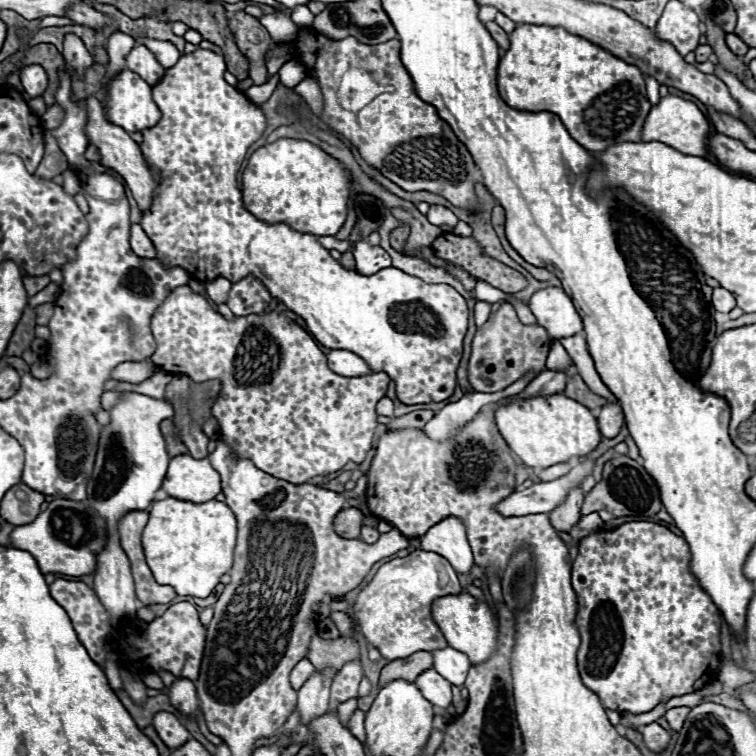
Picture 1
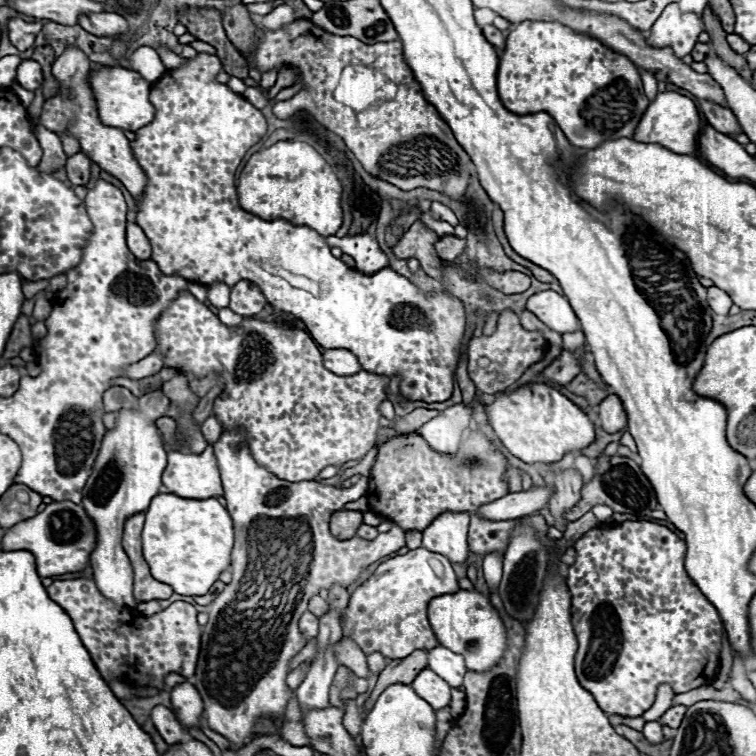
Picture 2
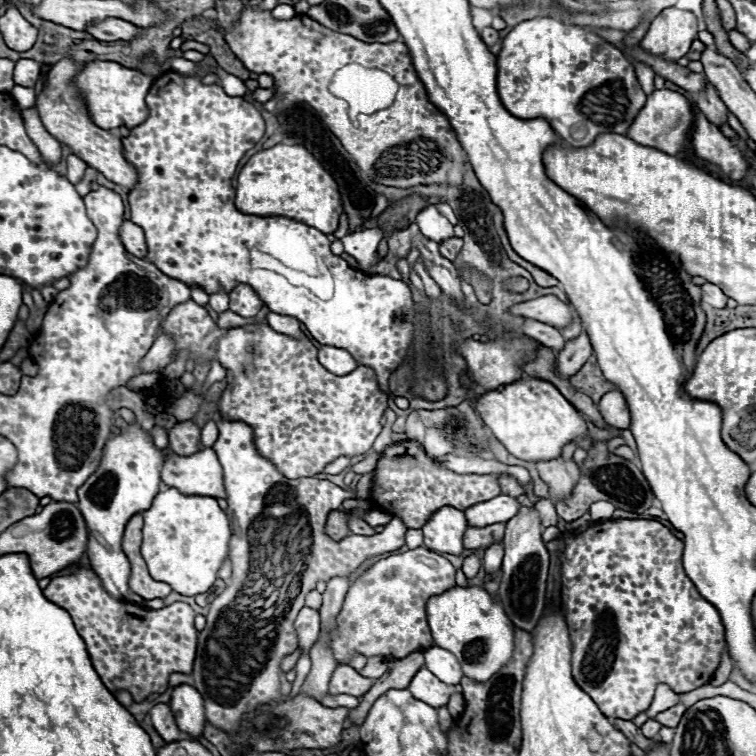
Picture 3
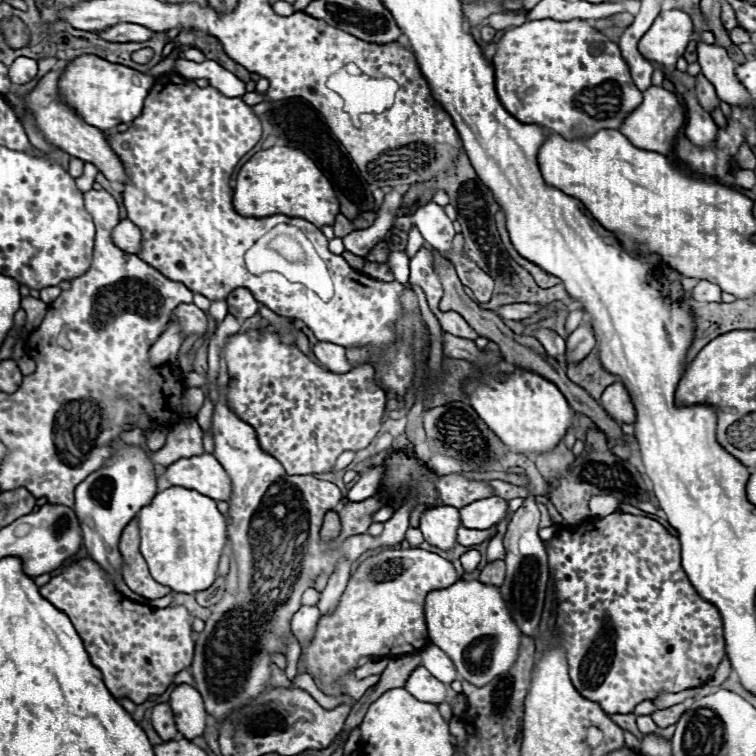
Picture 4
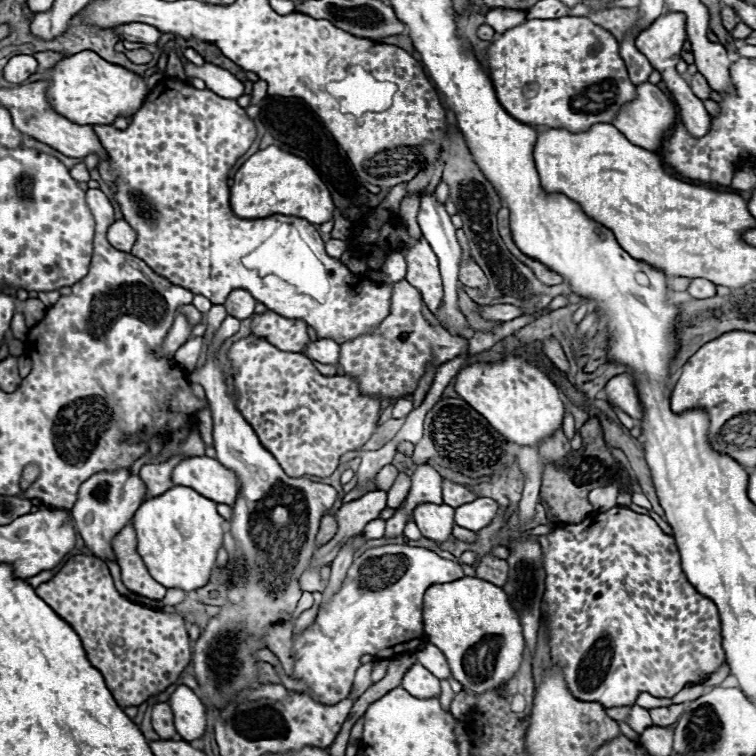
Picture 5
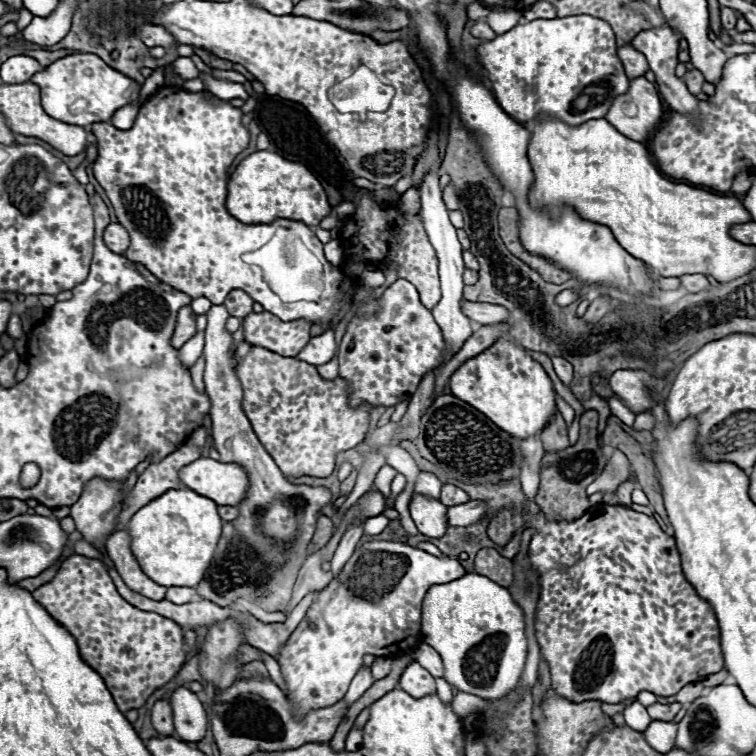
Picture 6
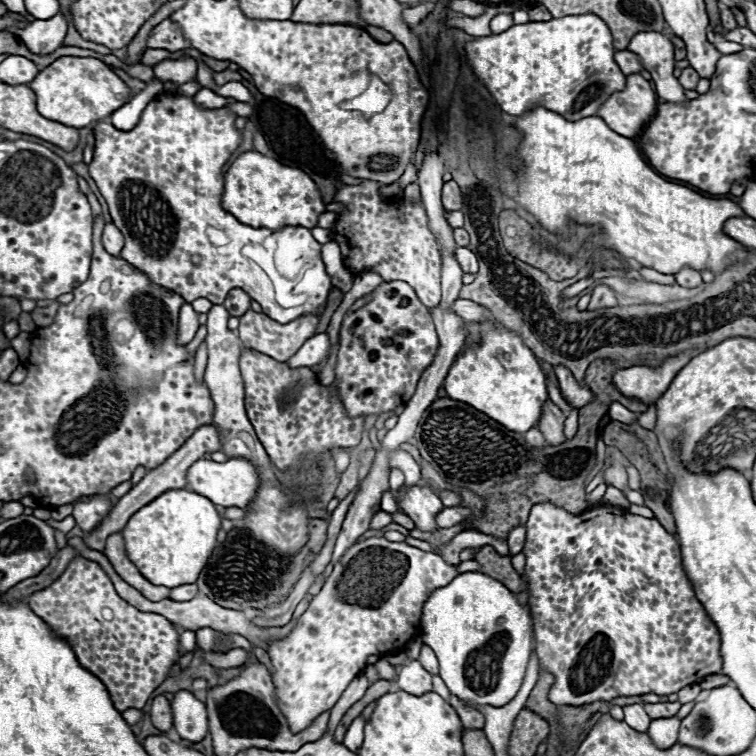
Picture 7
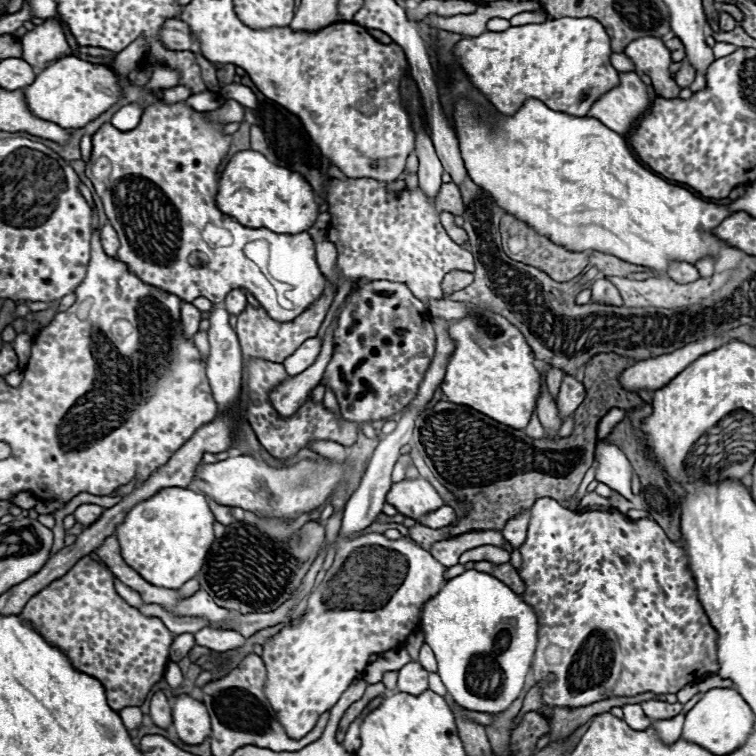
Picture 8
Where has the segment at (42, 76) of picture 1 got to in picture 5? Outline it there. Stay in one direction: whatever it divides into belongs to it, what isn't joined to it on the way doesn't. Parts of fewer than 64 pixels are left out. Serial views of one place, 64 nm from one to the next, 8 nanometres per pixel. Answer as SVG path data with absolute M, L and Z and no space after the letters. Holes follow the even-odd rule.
M20 54L20 56L10 58L10 62L6 64L4 78L12 84L22 84L24 80L28 80L36 72L36 68L38 68L38 62L34 56Z

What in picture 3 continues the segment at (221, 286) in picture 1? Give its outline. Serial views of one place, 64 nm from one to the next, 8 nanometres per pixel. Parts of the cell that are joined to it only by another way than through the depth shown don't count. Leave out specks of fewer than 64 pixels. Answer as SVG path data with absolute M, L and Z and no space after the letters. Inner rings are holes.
M214 292L214 294L210 294L210 302L208 304L216 312L228 310L228 292Z

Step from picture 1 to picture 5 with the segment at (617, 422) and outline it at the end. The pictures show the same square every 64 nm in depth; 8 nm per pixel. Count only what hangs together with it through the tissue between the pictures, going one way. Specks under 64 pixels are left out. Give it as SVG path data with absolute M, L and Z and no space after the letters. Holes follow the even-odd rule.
M620 374L620 376L612 378L604 390L606 390L606 402L610 406L620 408L634 420L642 418L642 406L638 402L638 394L636 394L630 374Z

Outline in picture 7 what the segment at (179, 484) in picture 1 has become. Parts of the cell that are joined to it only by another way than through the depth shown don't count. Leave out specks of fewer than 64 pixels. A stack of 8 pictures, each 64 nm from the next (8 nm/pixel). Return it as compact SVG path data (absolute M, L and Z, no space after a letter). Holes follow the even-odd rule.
M232 458L228 462L214 462L214 460L198 460L188 468L186 474L186 482L188 488L210 498L216 506L238 506L238 508L246 508L248 502L254 498L256 488L258 488L258 474L254 470L254 466L244 460L244 458Z

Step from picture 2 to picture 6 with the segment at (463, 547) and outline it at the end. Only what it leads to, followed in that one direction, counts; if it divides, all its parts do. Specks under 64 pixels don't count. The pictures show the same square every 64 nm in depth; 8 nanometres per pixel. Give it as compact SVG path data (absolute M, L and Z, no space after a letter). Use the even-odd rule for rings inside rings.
M414 496L410 502L410 514L416 522L420 534L428 538L442 538L448 530L446 524L448 506L438 500L430 500L426 496Z

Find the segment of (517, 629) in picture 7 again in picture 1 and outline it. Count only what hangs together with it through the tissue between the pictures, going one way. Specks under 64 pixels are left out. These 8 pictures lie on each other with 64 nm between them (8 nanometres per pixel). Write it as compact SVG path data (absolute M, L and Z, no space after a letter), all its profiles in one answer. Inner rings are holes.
M466 592L458 594L458 596L442 596L432 604L432 616L434 616L438 628L442 630L448 646L452 646L458 652L468 654L472 664L480 664L492 656L492 652L496 648L498 622L486 602L480 602Z

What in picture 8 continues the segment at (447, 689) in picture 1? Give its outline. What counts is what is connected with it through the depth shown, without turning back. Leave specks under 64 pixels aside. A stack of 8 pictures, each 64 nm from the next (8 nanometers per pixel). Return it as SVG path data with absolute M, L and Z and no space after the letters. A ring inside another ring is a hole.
M408 662L398 670L398 690L418 696L428 690L428 672L418 662Z

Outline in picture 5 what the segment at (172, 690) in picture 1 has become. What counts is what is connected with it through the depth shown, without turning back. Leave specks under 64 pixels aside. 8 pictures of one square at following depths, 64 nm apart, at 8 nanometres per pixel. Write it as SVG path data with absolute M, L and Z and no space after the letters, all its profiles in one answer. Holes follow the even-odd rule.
M178 686L168 704L174 710L174 724L184 740L196 740L206 730L206 708L188 686Z

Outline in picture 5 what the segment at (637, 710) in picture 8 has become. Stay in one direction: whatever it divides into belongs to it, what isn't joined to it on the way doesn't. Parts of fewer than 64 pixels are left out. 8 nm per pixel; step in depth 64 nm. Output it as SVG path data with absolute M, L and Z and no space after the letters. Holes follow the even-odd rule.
M634 704L634 706L630 708L630 720L628 720L628 724L630 724L630 728L632 728L634 732L642 734L646 728L652 726L652 720L650 720L648 710L644 710L644 708L640 708L640 706Z

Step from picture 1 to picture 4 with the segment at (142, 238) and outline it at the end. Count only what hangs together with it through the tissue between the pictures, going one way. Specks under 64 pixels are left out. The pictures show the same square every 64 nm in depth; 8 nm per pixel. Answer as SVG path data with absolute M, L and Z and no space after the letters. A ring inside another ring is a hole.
M120 220L120 224L112 232L112 240L128 254L138 254L142 248L142 232L130 220Z

